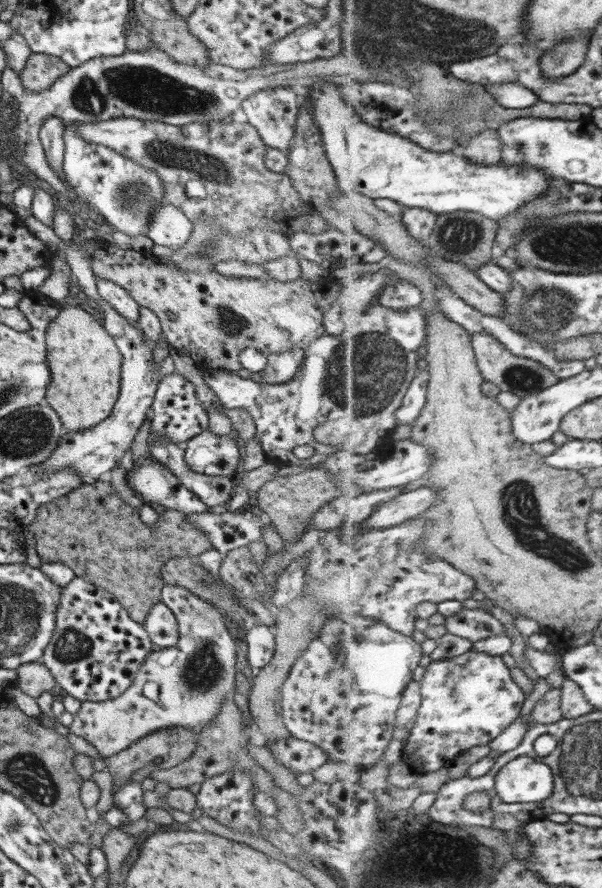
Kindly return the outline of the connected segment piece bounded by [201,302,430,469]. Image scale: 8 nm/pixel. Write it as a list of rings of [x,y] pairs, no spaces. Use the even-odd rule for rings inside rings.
[[[375,302],[362,317],[347,316],[343,332],[337,336],[321,335],[304,352],[296,375],[283,384],[267,384],[257,377],[241,378],[235,372],[223,369],[201,371],[205,386],[211,389],[225,408],[245,409],[255,425],[254,436],[258,438],[269,461],[287,469],[290,466],[314,465],[325,460],[328,448],[349,441],[360,455],[366,455],[388,442],[398,427],[396,410],[402,405],[408,388],[418,374],[417,350],[428,341],[428,312],[418,306],[409,310],[395,310]],[[329,398],[337,398],[333,404]],[[308,445],[316,451],[305,459],[293,455],[293,448]]]

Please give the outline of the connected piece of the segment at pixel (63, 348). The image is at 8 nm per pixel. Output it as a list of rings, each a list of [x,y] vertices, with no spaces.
[[[60,307],[45,333],[45,354],[47,366],[51,370],[51,384],[45,392],[45,400],[57,412],[63,432],[72,433],[91,428],[101,422],[105,416],[109,416],[111,406],[117,400],[117,392],[119,392],[119,368],[121,368],[122,358],[100,320],[96,320],[92,314],[82,308]]]

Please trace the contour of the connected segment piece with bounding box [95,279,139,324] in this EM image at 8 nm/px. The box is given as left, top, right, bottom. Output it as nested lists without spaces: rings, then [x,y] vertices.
[[[95,279],[95,286],[100,299],[110,304],[110,307],[125,320],[136,324],[139,307],[127,291],[109,281],[105,281],[105,279]]]

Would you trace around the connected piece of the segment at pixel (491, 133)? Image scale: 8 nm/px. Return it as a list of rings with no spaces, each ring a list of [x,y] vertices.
[[[487,130],[474,135],[465,145],[463,156],[482,165],[501,163],[504,157],[504,143],[497,130]]]

